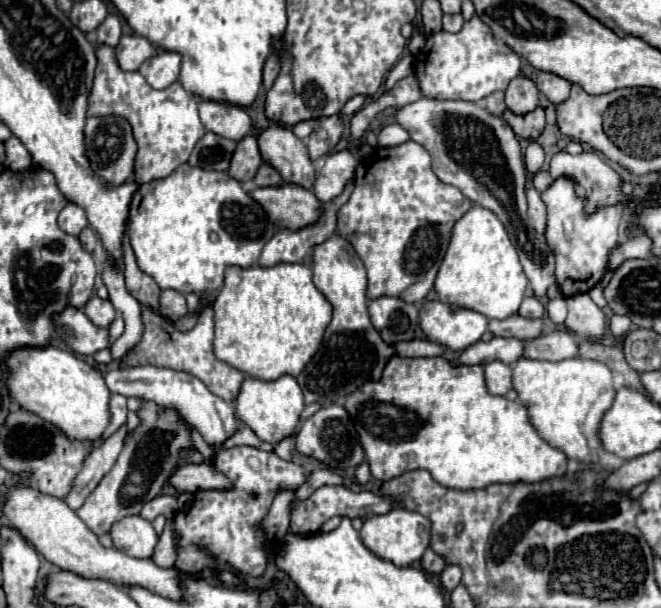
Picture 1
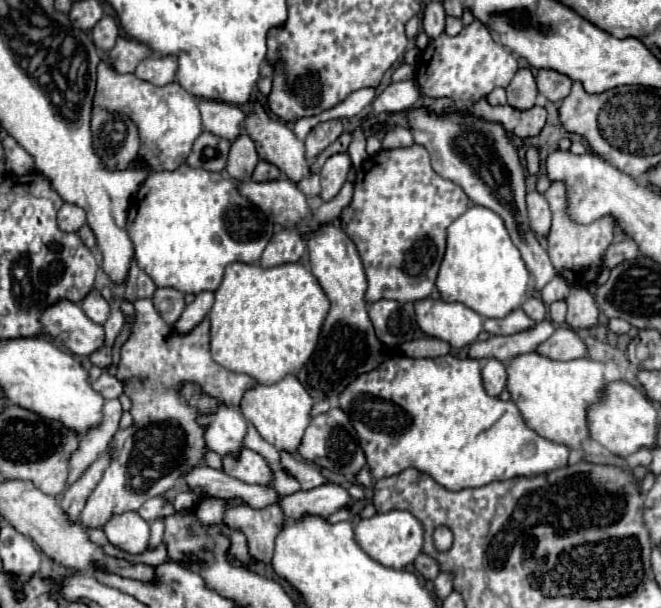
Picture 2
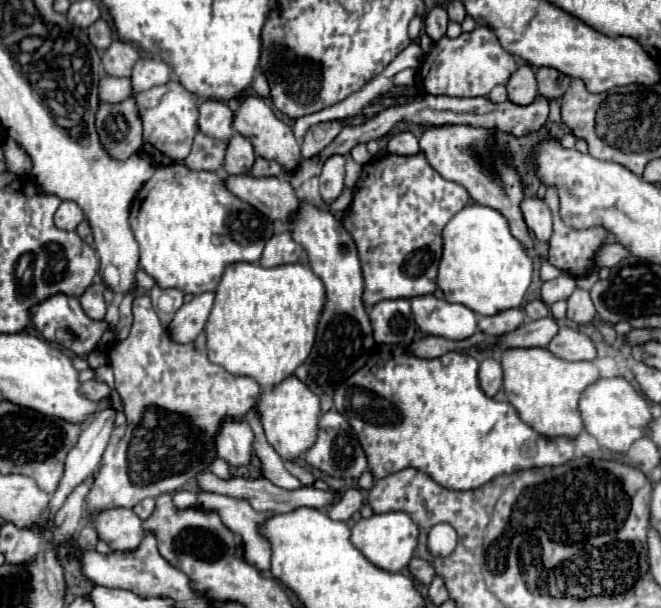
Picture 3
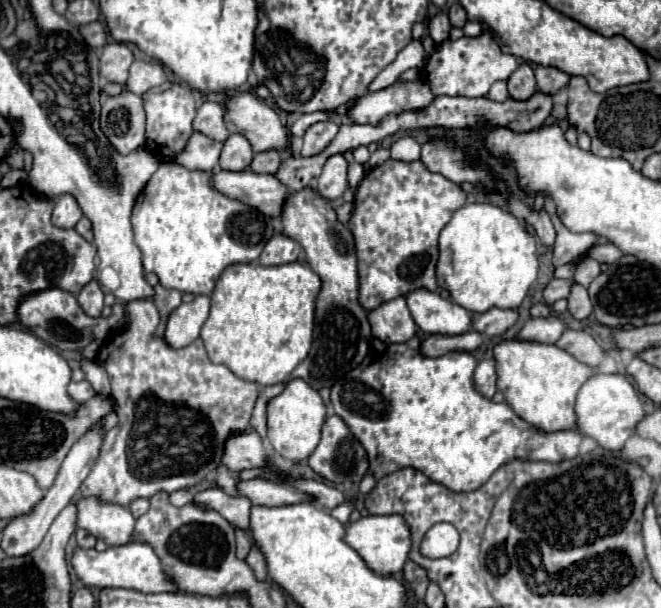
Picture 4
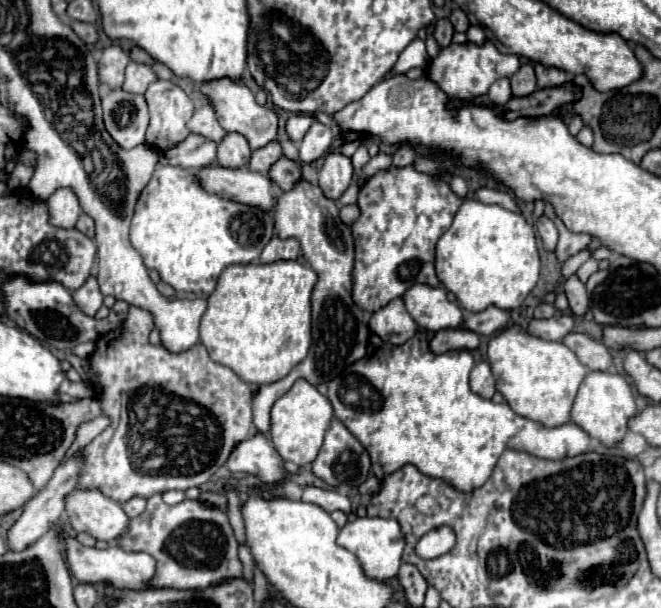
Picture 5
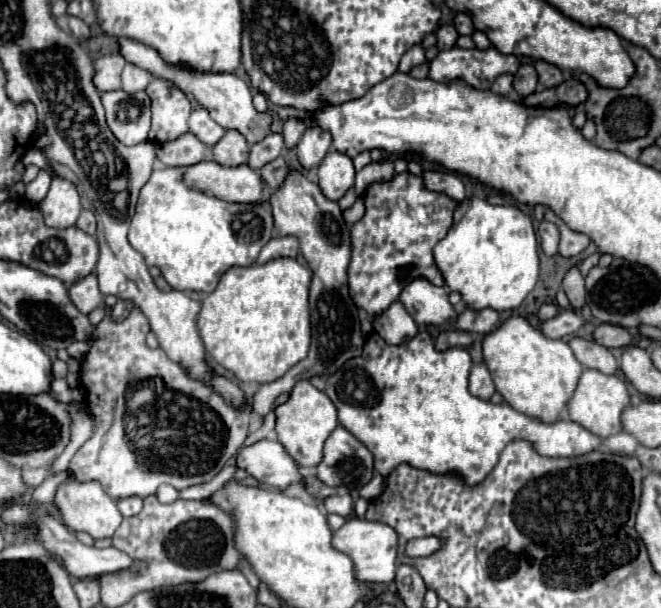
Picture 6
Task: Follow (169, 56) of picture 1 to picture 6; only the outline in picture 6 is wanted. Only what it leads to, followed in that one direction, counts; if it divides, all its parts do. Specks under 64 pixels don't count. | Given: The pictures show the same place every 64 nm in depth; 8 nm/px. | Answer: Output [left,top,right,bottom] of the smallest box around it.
[122,64,152,94]

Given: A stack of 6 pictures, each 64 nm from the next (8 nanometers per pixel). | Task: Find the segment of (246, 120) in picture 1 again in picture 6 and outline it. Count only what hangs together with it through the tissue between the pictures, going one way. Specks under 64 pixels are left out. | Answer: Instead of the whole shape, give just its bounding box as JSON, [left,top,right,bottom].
[188,108,224,146]

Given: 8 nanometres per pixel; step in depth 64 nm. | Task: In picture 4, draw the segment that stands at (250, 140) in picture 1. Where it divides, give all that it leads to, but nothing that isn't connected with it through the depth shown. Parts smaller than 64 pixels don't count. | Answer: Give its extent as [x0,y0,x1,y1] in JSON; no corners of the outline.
[220,134,254,172]

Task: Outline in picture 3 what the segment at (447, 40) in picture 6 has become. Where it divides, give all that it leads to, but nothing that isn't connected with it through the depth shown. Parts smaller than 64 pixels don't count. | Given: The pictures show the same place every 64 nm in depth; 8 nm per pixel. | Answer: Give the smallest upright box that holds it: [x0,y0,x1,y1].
[426,6,448,42]

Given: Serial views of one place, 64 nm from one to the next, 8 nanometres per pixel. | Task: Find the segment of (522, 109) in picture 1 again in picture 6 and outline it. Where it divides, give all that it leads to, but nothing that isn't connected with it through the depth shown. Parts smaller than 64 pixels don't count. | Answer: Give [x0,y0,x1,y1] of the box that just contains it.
[514,64,538,96]

